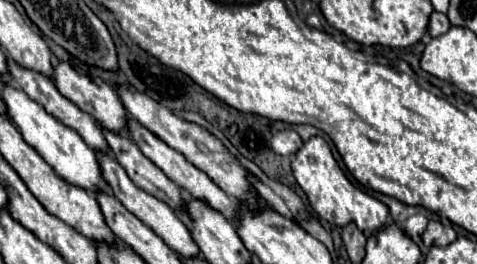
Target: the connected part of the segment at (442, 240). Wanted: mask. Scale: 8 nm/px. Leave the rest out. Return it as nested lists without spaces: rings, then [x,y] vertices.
[[[430,221],[426,231],[422,233],[422,241],[426,247],[432,247],[432,245],[446,247],[456,241],[456,231],[448,225],[442,225],[440,221]]]

